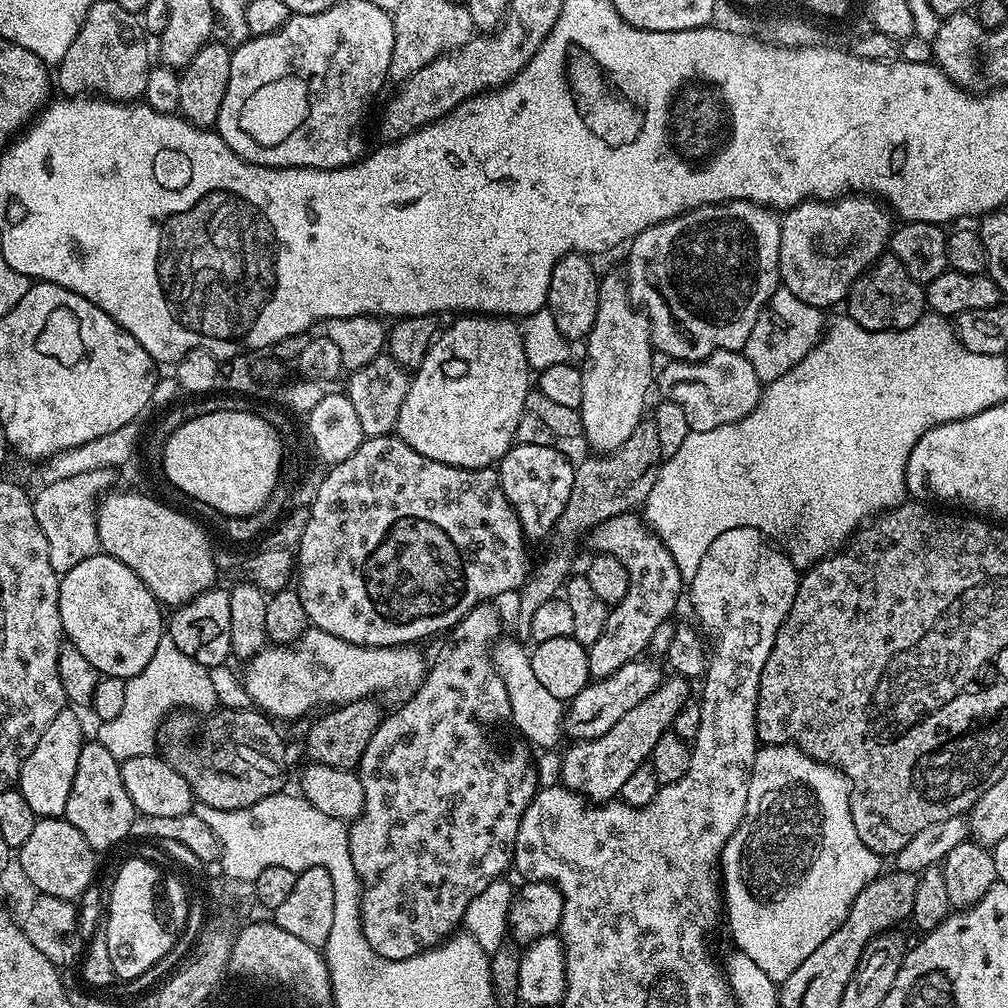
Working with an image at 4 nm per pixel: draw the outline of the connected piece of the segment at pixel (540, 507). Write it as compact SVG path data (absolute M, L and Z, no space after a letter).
M515 443L501 458L498 471L502 490L518 514L525 537L551 533L566 506L566 498L570 498L570 486L574 486L576 470L573 461L568 461L552 444L526 446Z

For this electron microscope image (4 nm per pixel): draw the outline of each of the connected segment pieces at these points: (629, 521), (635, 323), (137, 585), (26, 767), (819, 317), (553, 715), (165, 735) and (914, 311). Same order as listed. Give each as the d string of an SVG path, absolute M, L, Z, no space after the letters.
M627 512L602 522L587 533L587 540L593 553L610 553L622 562L622 566L626 566L626 574L630 574L630 590L626 590L626 598L609 611L598 642L587 645L588 675L592 680L601 680L614 674L614 670L622 670L626 662L641 659L649 651L654 630L658 630L662 622L673 619L672 611L680 600L680 591L683 588L685 591L686 582L681 578L670 550L666 550L655 532L636 512Z
M612 272L609 276L606 274L600 276L600 301L598 302L598 314L594 318L594 326L590 330L590 334L586 338L588 349L584 352L584 364L582 363L582 406L580 409L580 417L582 418L582 426L584 427L583 439L588 439L588 444L593 453L603 454L612 452L618 446L622 446L622 442L626 442L626 438L630 438L630 434L636 432L637 426L641 420L645 419L644 403L648 400L648 391L654 388L654 368L652 372L652 356L654 357L654 349L652 347L652 332L648 329L648 318L643 312L639 311L635 304L632 303L628 296L628 281L623 275L620 276L616 272Z
M91 556L86 558L86 562L78 562L78 566L63 573L60 576L58 610L67 643L82 650L82 655L103 675L117 676L125 681L130 676L137 676L146 666L146 662L154 658L154 650L158 650L158 642L166 634L165 617L160 617L160 601L138 578L138 574L130 570L130 566L118 562L113 556Z
M65 706L22 762L18 790L37 818L60 818L66 810L66 798L70 798L70 786L74 786L74 773L78 770L78 756L86 743L84 724L76 712L79 711Z
M779 287L772 297L764 304L764 309L758 314L754 322L754 330L750 330L750 338L746 338L742 349L744 357L754 366L754 374L765 385L782 378L782 374L789 372L810 350L820 337L824 335L826 327L825 313L819 308L802 302L786 287Z
M511 639L497 640L492 649L492 661L498 674L506 682L506 694L510 694L512 711L510 724L513 724L529 740L527 741L529 745L537 744L540 748L552 748L562 740L565 701L554 698L554 694L550 694L542 687L542 682L538 682L537 676L534 675L529 649L527 647L524 649L519 639Z
M251 707L222 708L203 719L191 710L171 713L160 726L158 752L190 782L192 795L199 803L220 810L238 810L254 806L254 802L262 802L262 798L277 795L283 789L280 759L284 744L277 725L265 713Z
M885 254L854 282L848 291L846 307L848 317L866 330L897 332L914 326L914 322L926 315L926 288L902 270L902 262L898 262L898 258Z

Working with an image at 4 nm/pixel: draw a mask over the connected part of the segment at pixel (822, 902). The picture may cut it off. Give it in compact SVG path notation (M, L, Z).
M795 744L763 745L754 758L754 766L748 783L746 814L742 818L738 830L734 830L730 842L726 842L720 855L722 908L726 913L726 920L728 916L728 928L732 931L735 947L752 958L775 982L783 982L790 974L794 974L794 970L798 970L798 966L802 966L802 962L806 962L806 958L810 958L810 954L814 954L814 950L818 950L818 946L822 946L822 942L826 942L826 938L830 938L830 934L834 934L834 930L838 930L838 926L842 926L854 898L858 898L860 891L871 880L881 875L881 857L877 856L875 852L871 852L866 846L866 842L862 842L862 838L858 838L858 830L854 830L854 822L848 805L848 790L848 779L842 775L839 768L810 758Z

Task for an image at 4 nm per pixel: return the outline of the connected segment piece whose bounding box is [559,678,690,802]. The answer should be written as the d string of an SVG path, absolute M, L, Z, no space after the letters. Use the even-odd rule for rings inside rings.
M684 678L665 679L634 710L622 714L606 734L602 734L593 740L577 740L571 745L572 749L560 760L560 780L563 787L571 792L576 792L589 802L607 802L617 799L626 786L626 778L634 774L651 757L654 750L654 742L663 732L672 727L678 710L689 703L688 696L689 681Z

